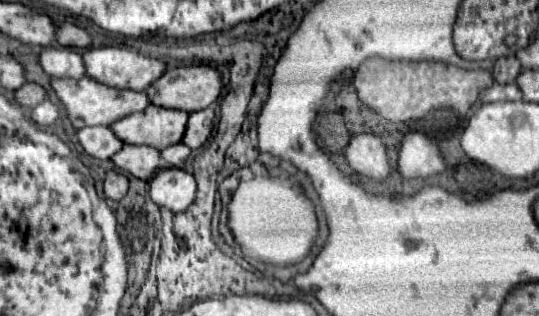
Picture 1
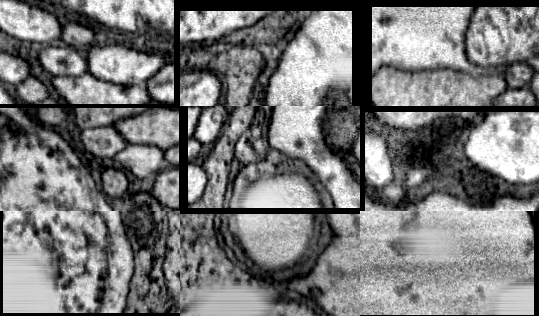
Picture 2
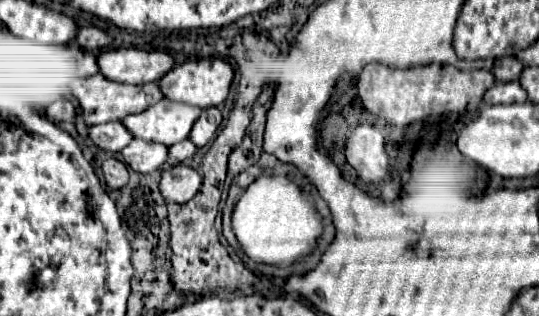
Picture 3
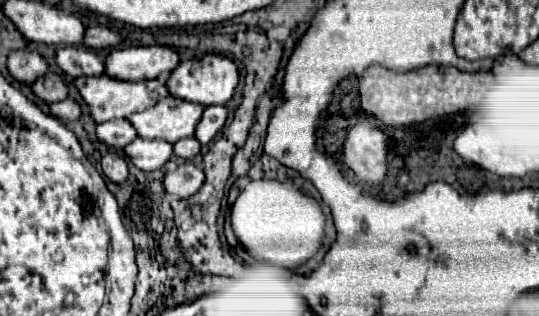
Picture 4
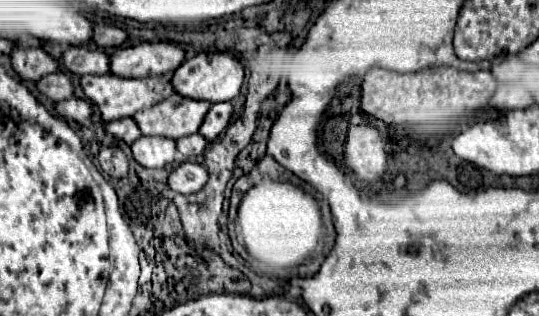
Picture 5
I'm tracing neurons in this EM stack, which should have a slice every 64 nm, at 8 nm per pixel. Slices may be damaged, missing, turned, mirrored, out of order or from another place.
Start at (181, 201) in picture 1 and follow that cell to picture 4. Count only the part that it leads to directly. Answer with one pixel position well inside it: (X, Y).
(183, 183)

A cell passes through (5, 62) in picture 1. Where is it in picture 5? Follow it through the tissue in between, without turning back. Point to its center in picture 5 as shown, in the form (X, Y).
(29, 64)

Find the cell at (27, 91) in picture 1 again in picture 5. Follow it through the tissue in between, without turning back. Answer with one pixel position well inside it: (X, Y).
(58, 87)

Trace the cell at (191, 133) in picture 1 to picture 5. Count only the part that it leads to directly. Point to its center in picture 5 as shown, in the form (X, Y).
(219, 117)

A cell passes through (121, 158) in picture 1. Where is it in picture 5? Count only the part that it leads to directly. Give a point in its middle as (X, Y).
(152, 153)

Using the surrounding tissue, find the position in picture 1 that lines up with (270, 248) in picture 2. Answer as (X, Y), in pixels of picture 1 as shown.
(270, 245)

